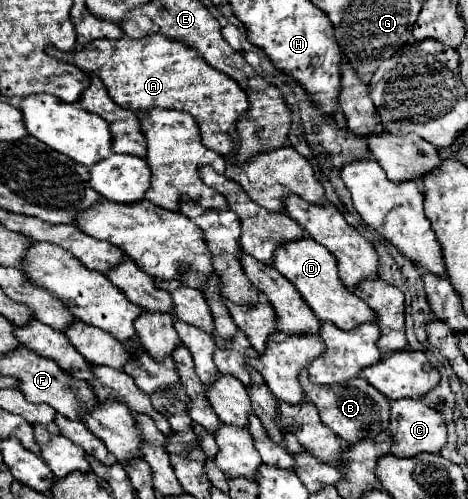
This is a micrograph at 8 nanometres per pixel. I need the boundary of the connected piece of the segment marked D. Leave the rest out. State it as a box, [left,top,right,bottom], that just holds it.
[274,236,376,330]

